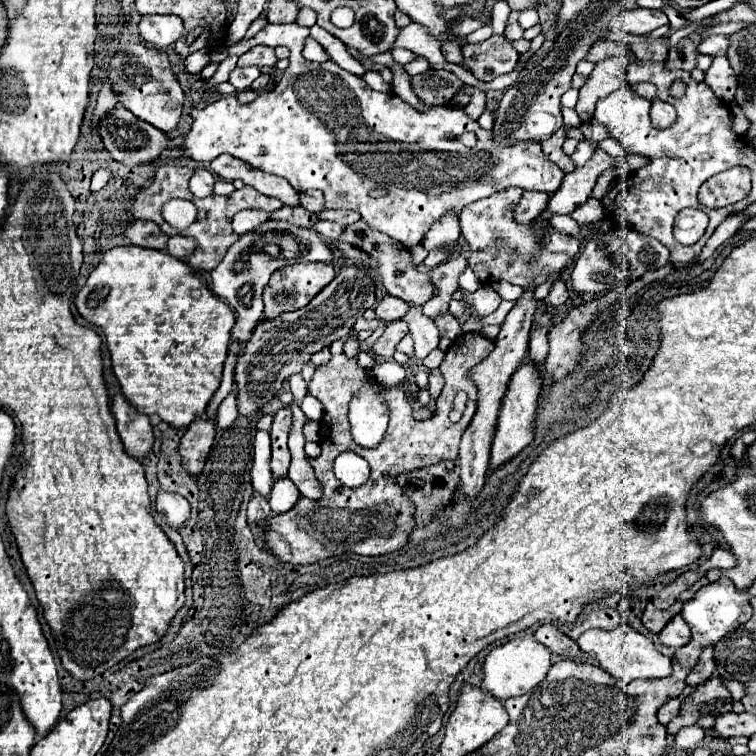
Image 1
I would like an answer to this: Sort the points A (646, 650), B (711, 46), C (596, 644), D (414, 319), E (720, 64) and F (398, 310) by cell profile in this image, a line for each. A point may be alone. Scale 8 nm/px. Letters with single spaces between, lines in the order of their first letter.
A C
B
D
E
F

